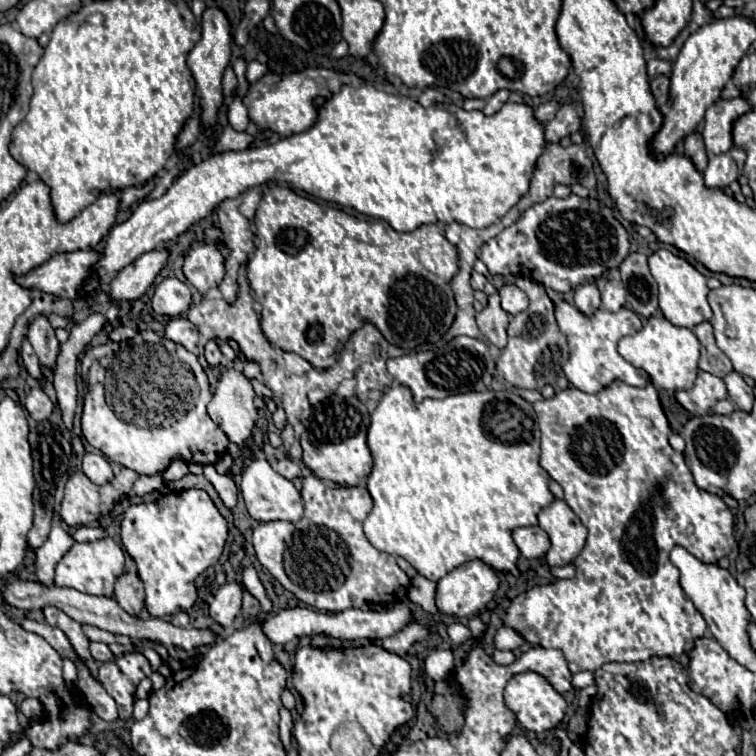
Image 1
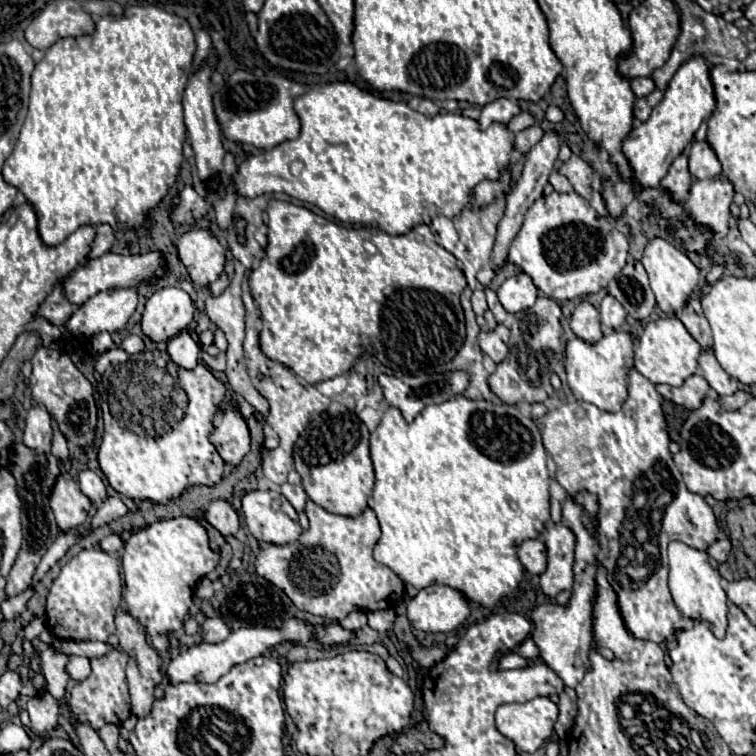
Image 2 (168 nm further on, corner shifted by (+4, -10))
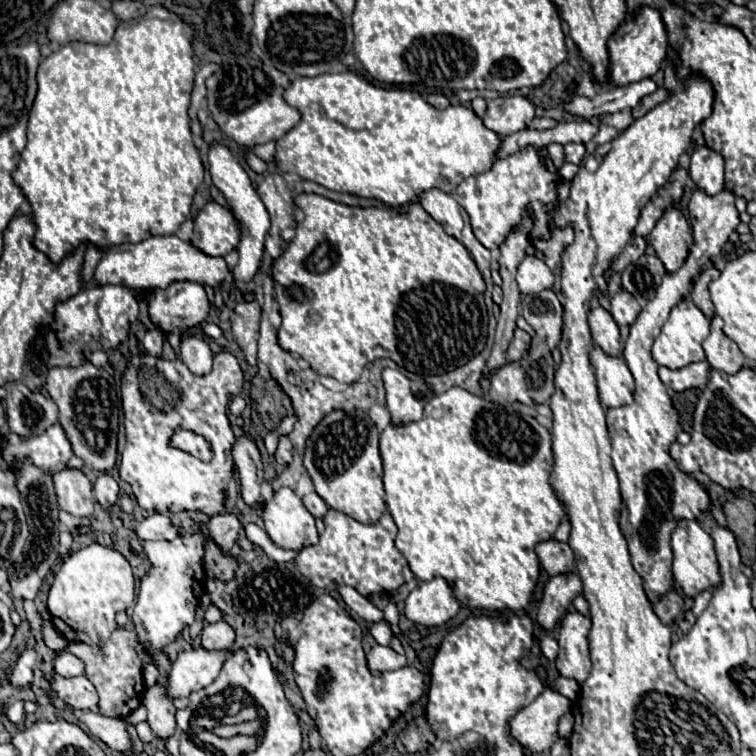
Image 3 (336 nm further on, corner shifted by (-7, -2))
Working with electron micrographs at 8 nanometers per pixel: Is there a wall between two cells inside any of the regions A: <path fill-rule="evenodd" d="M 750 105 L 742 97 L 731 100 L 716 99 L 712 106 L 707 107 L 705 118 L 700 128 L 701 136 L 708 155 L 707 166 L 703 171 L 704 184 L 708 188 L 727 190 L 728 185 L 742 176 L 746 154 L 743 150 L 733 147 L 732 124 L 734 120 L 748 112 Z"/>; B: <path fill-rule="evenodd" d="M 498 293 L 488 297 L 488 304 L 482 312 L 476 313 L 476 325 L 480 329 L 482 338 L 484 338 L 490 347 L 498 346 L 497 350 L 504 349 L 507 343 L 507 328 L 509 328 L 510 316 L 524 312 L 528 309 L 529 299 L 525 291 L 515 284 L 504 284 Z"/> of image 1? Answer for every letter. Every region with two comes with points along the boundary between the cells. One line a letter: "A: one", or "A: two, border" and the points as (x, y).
A: two, border (732, 147), (722, 153), (710, 154), (708, 156)
B: two, border (498, 292), (501, 307), (509, 316)

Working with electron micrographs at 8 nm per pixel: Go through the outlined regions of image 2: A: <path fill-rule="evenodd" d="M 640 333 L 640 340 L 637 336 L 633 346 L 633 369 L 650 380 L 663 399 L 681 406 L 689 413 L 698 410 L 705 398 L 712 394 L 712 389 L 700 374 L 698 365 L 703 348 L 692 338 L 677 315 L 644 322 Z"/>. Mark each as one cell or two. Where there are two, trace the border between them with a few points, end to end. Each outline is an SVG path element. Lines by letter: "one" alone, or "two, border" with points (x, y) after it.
A: two, border (699, 373), (693, 373), (678, 386), (666, 383), (655, 385)

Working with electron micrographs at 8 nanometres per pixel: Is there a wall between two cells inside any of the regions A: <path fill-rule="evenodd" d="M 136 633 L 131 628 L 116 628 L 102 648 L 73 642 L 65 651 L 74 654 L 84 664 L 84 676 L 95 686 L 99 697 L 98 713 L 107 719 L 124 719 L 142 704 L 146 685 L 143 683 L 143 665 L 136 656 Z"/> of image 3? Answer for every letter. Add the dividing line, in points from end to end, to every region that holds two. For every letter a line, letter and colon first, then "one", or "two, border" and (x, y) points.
A: one

